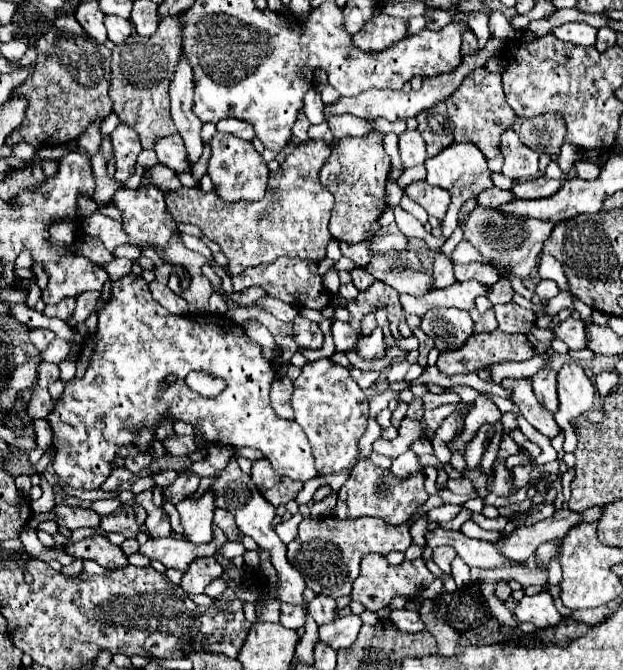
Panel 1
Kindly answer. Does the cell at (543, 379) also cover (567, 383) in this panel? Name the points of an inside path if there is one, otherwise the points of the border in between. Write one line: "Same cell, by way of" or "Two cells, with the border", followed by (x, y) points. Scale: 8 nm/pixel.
Two cells, with the border (554, 416), (556, 415), (556, 412), (559, 408), (559, 398), (557, 391), (557, 372)

